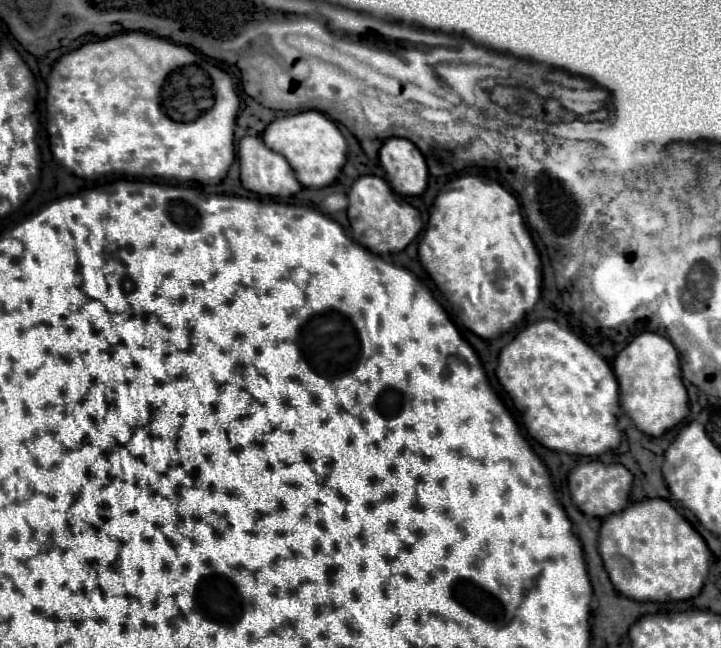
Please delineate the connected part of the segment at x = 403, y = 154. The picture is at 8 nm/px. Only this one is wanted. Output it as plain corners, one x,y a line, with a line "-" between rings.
389,138
385,140
385,144
379,150
379,162
383,166
383,170
387,172
387,180
391,184
391,188
401,194
401,196
419,196
425,192
427,188
427,164
423,154
419,152
419,148
405,140
405,138

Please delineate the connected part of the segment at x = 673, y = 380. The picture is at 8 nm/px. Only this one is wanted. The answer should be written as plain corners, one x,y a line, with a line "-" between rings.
655,332
639,334
615,356
613,372
619,382
621,408
641,432
661,436
687,416
687,390
681,382
679,356
665,336

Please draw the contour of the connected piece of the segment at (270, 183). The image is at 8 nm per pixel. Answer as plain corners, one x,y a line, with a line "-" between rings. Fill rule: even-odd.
245,136
239,142
239,164
241,164
241,184
259,194
289,198
301,190
289,162
267,150
259,136

